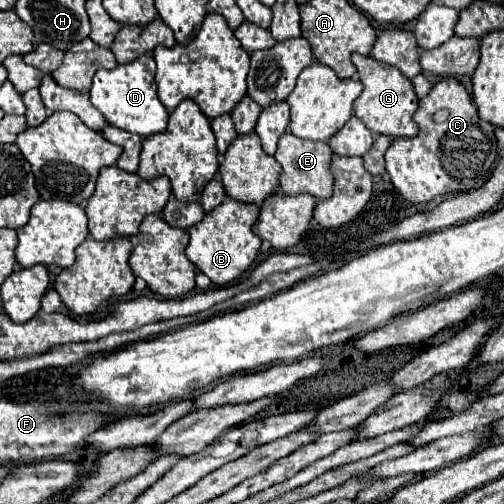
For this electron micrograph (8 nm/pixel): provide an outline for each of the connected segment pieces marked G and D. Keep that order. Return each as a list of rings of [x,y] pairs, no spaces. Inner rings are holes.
[[[353,55],[353,65],[359,73],[359,81],[363,83],[363,91],[353,103],[355,117],[359,117],[371,133],[387,135],[393,139],[415,137],[419,133],[419,125],[413,121],[413,113],[417,111],[419,99],[413,91],[411,81],[407,81],[399,69],[387,67],[385,63],[375,61],[373,57]]]
[[[143,55],[127,65],[117,65],[111,71],[97,71],[89,95],[93,107],[97,107],[113,127],[137,133],[141,137],[163,133],[167,129],[169,113],[157,97],[155,59],[151,55]]]

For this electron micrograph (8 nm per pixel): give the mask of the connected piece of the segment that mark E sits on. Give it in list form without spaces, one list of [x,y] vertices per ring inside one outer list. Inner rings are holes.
[[[289,131],[281,135],[279,139],[279,147],[275,153],[277,163],[283,167],[281,175],[279,175],[279,187],[285,195],[301,195],[301,193],[309,193],[317,199],[329,199],[333,195],[333,173],[331,173],[331,157],[333,151],[327,143],[319,143],[319,141],[303,141],[295,135],[291,135]]]

